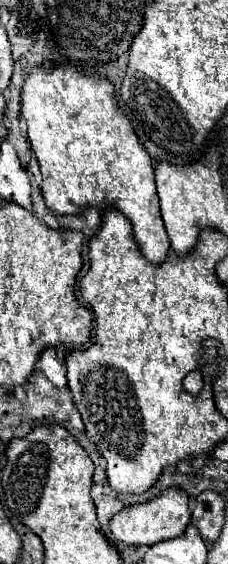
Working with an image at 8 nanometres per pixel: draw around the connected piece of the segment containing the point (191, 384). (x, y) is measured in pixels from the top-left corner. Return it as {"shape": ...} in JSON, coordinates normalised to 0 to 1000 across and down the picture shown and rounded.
{"shape":[[[877,656],[829,661],[803,674],[807,690],[851,702],[864,702],[877,697],[890,683],[895,676]]]}

